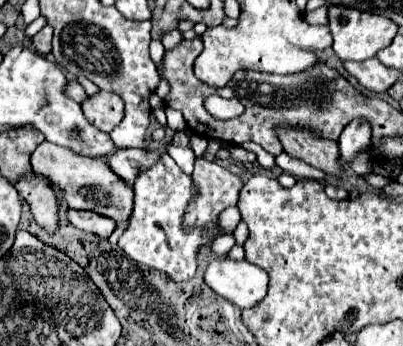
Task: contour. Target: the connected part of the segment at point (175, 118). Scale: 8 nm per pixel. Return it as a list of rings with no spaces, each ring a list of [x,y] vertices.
[[[166,107],[165,114],[166,114],[167,125],[169,125],[171,129],[175,129],[175,131],[183,131],[183,129],[187,128],[187,123],[181,111],[175,111],[175,109]]]

